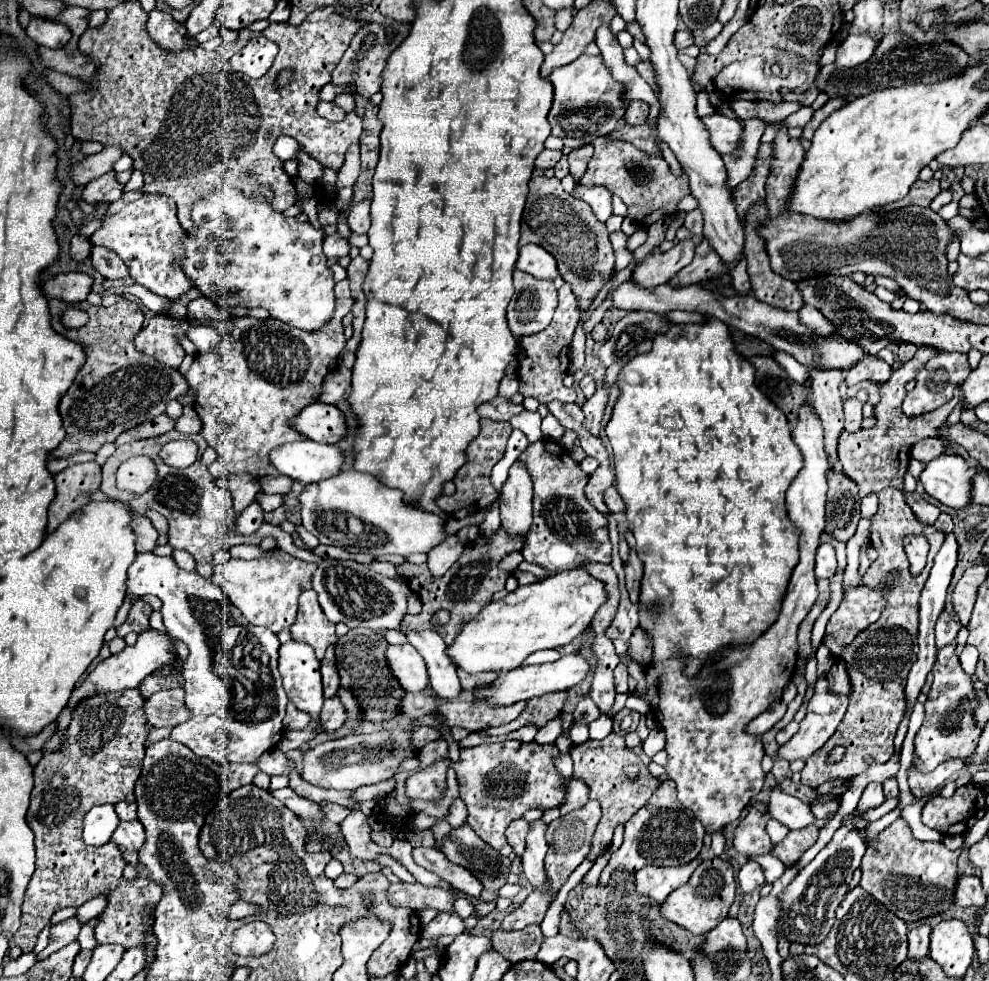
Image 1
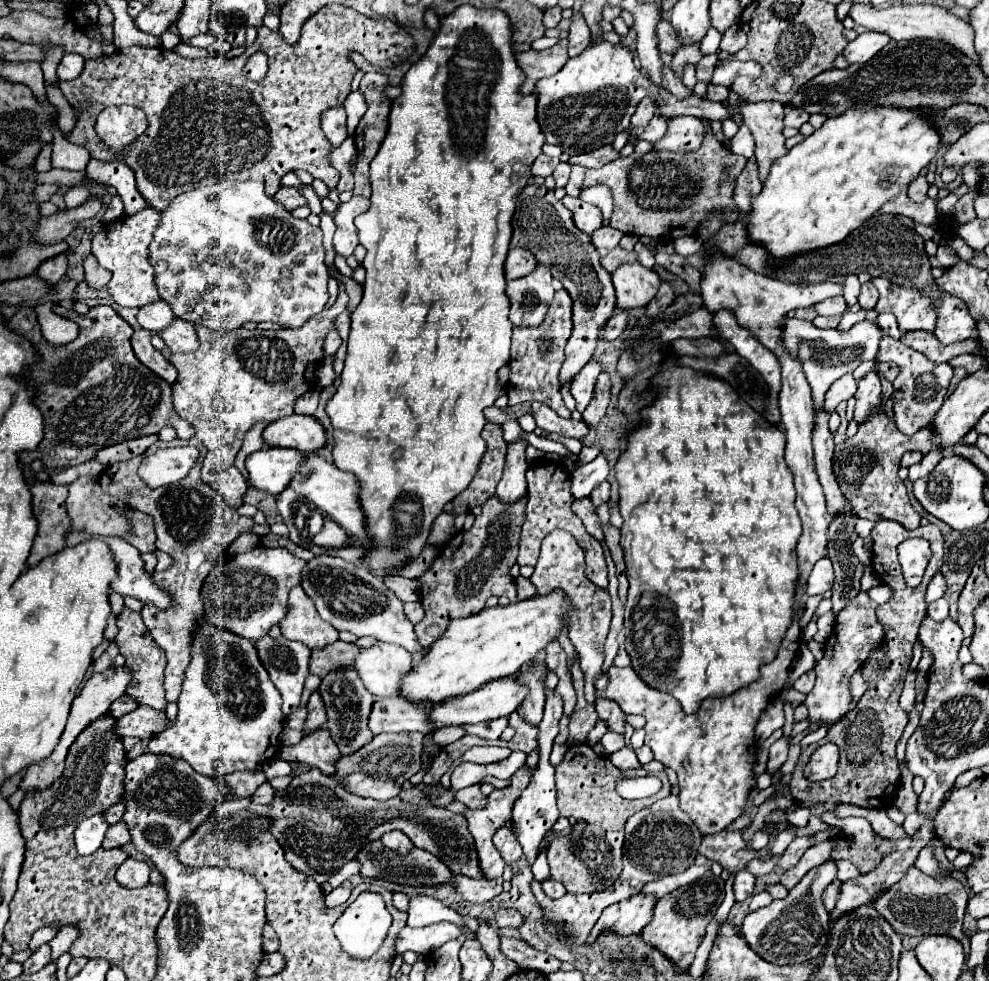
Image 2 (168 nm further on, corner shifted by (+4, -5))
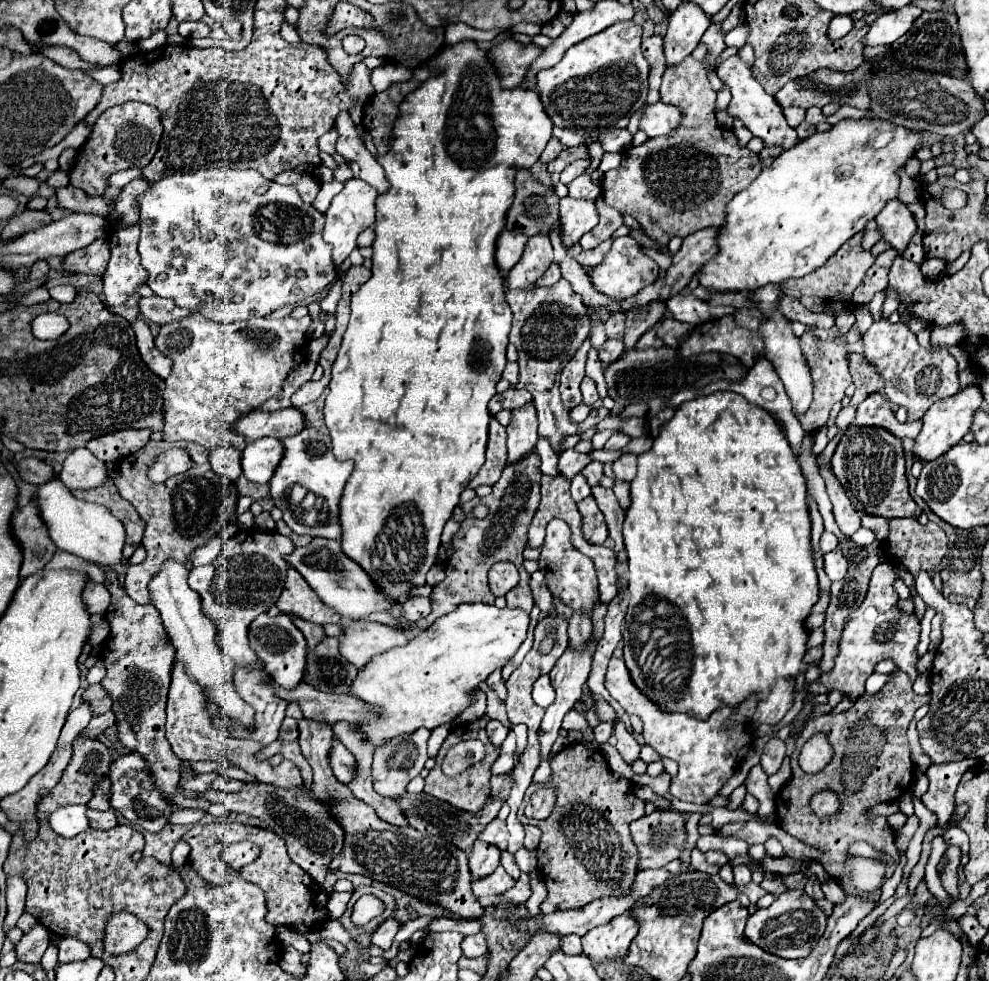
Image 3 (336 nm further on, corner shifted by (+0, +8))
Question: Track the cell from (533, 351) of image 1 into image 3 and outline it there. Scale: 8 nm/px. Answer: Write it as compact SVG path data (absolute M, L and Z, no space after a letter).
M566 279L550 287L538 287L534 291L508 291L506 301L514 313L514 323L510 331L510 341L518 349L518 383L514 389L526 389L534 397L534 407L538 411L538 429L540 435L550 439L556 453L560 453L562 435L578 433L578 423L570 419L570 409L562 407L558 391L558 375L566 361L578 351L582 341L588 335L588 315L584 301L574 293L572 285Z

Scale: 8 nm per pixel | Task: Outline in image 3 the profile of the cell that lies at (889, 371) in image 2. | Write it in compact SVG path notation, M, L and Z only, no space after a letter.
M860 353L850 355L850 373L856 385L856 393L850 401L850 405L858 405L866 395L874 391L882 391L882 377L876 375L876 367L870 367L866 363L866 357Z

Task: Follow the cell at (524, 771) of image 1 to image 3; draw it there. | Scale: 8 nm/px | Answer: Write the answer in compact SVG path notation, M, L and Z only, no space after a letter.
M474 841L472 853L470 853L470 873L474 877L484 877L490 875L498 865L500 865L500 855L502 851L490 843Z

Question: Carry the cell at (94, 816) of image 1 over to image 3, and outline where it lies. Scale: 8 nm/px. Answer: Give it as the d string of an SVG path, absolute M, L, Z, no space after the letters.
M68 805L68 807L60 807L58 811L54 811L48 819L50 819L52 829L58 835L76 837L78 833L90 827L86 811L88 811L88 805Z

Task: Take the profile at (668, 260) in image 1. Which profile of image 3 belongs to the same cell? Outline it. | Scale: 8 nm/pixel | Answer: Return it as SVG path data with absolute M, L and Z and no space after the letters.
M628 235L628 237L614 239L612 249L604 257L604 261L590 271L590 279L592 279L596 291L608 295L614 301L622 301L622 299L634 297L640 289L654 283L658 279L658 273L660 273L660 267L642 251L638 241Z

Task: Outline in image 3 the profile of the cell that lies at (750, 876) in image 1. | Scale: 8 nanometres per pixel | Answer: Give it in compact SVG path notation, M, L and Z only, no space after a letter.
M736 865L736 867L734 867L734 881L736 881L738 887L748 885L748 883L752 881L750 877L752 877L752 873L750 873L748 865Z

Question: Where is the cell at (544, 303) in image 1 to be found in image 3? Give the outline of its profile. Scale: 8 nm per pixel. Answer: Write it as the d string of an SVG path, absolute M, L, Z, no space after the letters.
M538 233L536 237L530 237L522 259L508 273L506 287L522 291L534 289L536 281L546 273L550 263L552 263L552 245L548 235Z

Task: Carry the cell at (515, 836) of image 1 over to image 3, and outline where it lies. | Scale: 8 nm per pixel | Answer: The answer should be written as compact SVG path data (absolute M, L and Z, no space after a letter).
M496 817L496 819L492 819L492 821L488 823L488 827L478 835L478 839L486 841L486 843L492 843L492 845L496 845L498 849L504 851L506 845L508 845L508 827L506 827L504 821L500 821L500 819Z

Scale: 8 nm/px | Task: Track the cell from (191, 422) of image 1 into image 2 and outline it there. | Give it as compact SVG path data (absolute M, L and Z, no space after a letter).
M30 306L20 308L8 320L8 326L24 336L36 352L36 362L22 372L22 378L34 392L34 406L44 414L44 440L36 450L22 452L20 462L30 464L34 458L42 458L46 466L76 466L92 460L102 448L158 434L166 426L172 426L178 438L194 436L194 428L172 408L172 386L158 380L154 372L134 358L130 346L134 330L114 308L94 306L84 316L62 306L54 306L52 312L78 324L80 332L70 344L48 344L42 338L38 318Z

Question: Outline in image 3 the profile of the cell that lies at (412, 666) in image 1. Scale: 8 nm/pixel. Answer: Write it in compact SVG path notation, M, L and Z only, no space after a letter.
M352 621L340 639L340 653L360 669L366 667L366 663L374 659L374 655L386 653L388 649L406 643L406 635L398 629L382 623Z

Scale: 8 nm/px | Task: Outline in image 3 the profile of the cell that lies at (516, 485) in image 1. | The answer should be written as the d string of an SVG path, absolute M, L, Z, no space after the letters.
M530 403L526 407L514 409L506 429L508 429L508 465L510 465L530 455L536 445L538 439L536 407Z

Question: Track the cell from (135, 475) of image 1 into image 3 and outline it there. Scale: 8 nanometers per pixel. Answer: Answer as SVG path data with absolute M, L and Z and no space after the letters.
M74 449L64 461L60 479L68 491L100 487L108 479L106 463L96 459L88 449Z

